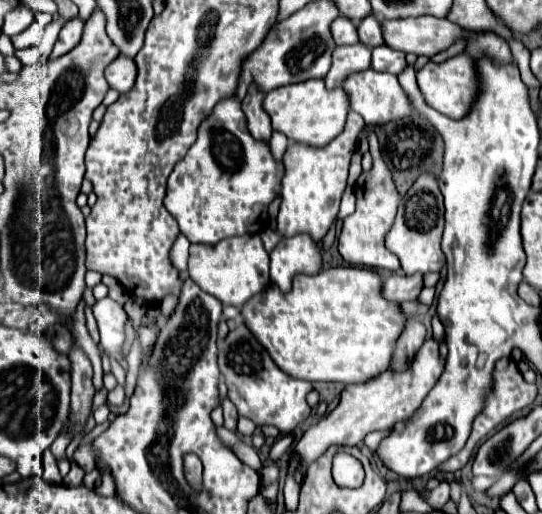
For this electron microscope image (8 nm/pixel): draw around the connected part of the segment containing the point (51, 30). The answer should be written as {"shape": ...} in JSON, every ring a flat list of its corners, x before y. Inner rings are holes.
{"shape":[[61,19,49,23,49,25,45,27,45,33,43,33,41,41,39,41,37,45,33,45,33,47,37,47,39,53,41,53,41,61,39,61,39,63,43,63,43,61,47,59,47,55,51,53,53,45,55,45,55,41,57,41,57,33,59,33,59,29,61,29]]}

